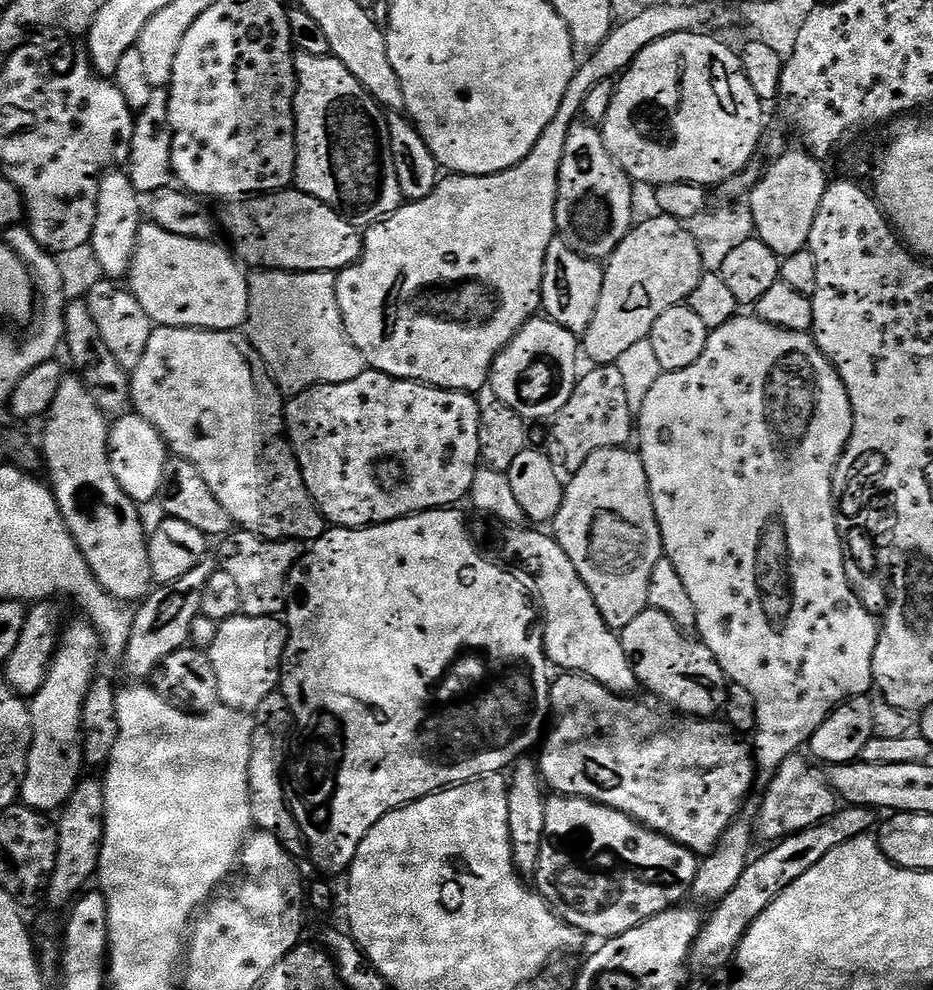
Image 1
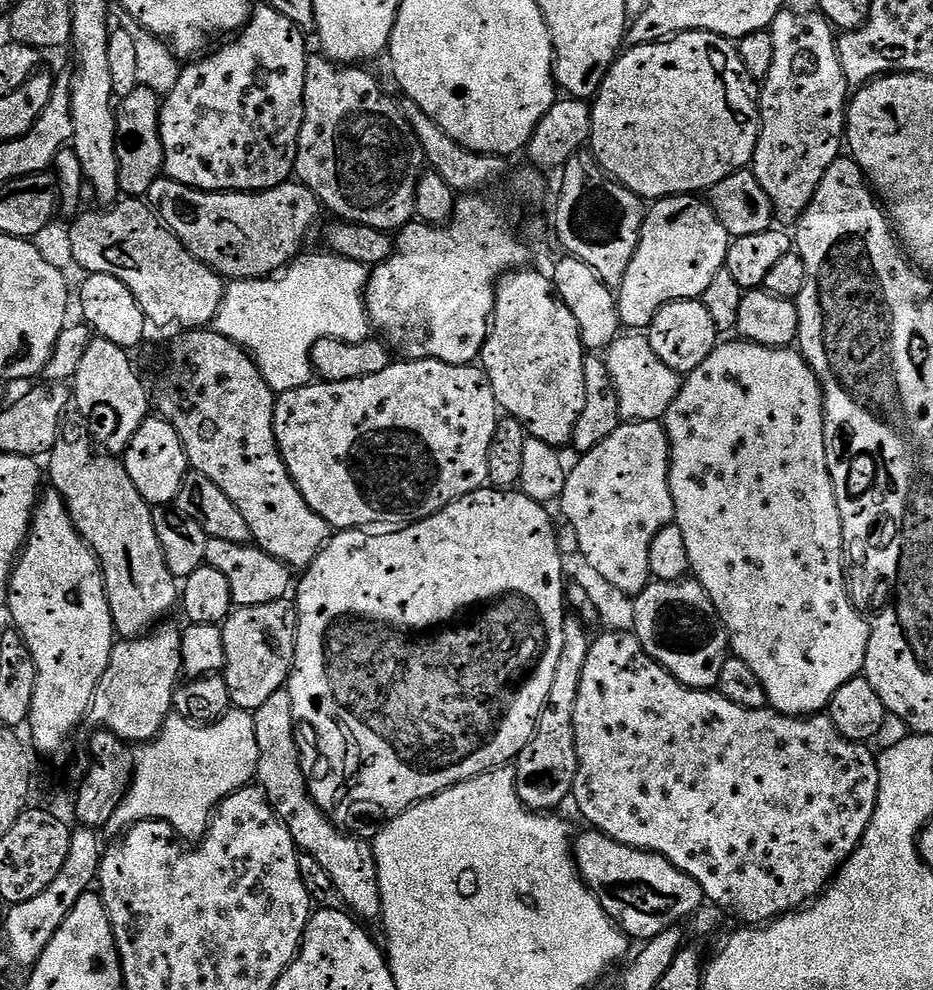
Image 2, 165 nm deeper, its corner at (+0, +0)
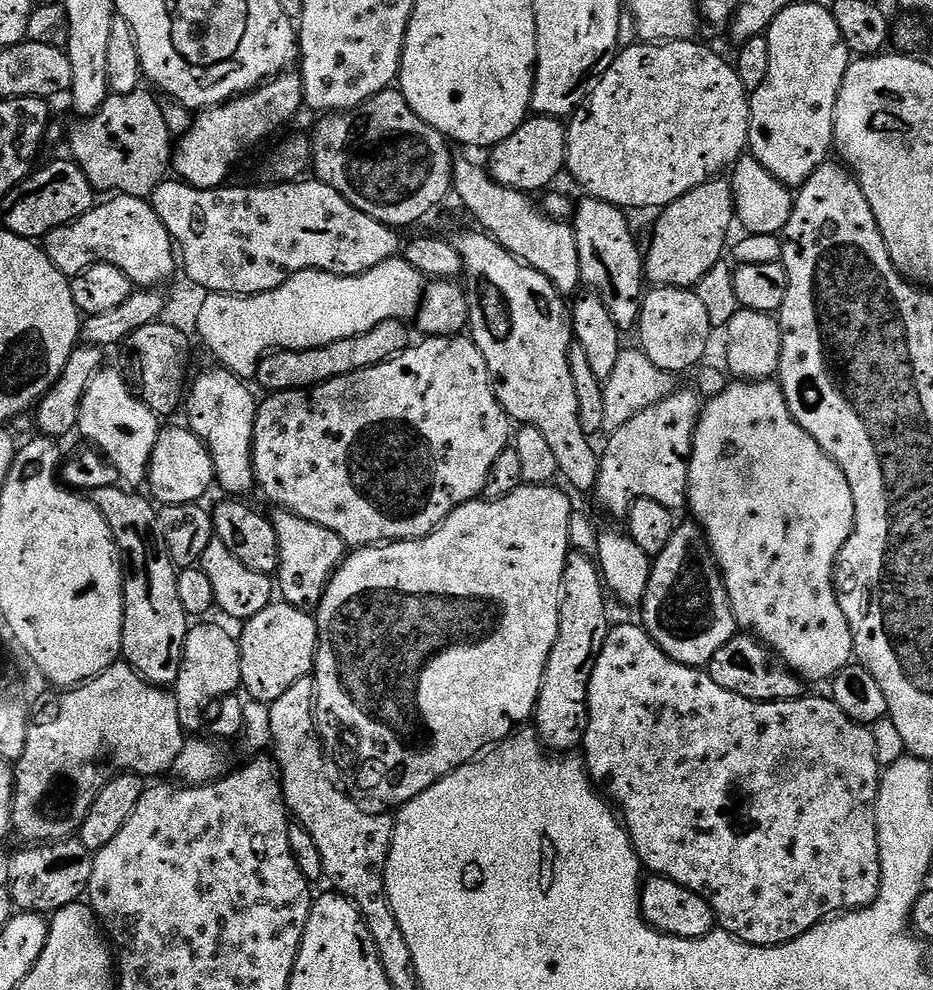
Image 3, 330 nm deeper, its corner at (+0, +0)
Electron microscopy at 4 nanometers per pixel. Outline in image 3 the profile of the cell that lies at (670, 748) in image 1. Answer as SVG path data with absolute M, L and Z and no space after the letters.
M639 623L620 624L617 628L615 625L609 631L606 642L602 646L602 654L598 654L598 662L594 666L594 674L590 674L588 725L584 731L583 752L582 760L586 765L586 771L592 783L618 809L619 815L622 817L622 823L628 829L628 835L632 838L632 845L638 854L641 865L649 873L664 876L667 880L673 880L678 886L686 886L686 890L701 896L712 907L712 914L716 917L717 925L723 931L729 932L735 940L741 940L759 948L773 948L779 944L790 942L802 934L806 934L814 926L823 924L825 920L837 914L855 912L858 908L869 908L878 898L878 890L880 889L880 851L878 850L878 830L876 829L876 799L880 793L882 765L880 765L876 757L876 743L874 742L872 728L862 724L855 724L853 720L846 718L846 714L842 714L840 707L827 695L811 696L811 694L805 694L799 700L779 700L769 704L759 704L756 700L747 700L738 694L730 694L730 690L722 690L722 686L718 686L718 682L714 682L714 678L710 678L707 671L674 662L674 658L670 658L665 654L652 641L650 634Z

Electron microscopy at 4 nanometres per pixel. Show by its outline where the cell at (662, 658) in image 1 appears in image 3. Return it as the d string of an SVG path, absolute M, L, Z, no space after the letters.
M695 522L687 523L677 523L666 550L653 559L642 605L642 627L674 662L703 669L726 642L738 635L738 629L720 567L708 549L704 530Z

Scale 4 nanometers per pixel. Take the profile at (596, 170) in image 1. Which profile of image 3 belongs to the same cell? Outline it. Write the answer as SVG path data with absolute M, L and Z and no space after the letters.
M584 198L581 204L577 203L574 208L574 215L570 223L572 231L576 234L578 242L578 258L580 259L580 279L585 285L588 284L591 291L610 310L610 318L621 330L628 330L628 327L635 325L640 319L640 301L646 295L646 277L644 275L644 256L642 248L636 245L636 236L628 225L625 209L616 208L610 202Z

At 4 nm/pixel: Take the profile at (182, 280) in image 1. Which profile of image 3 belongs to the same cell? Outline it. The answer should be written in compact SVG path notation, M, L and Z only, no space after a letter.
M113 195L103 204L97 203L82 218L75 220L73 224L63 224L60 228L50 230L48 235L43 237L42 247L44 253L54 262L54 266L63 276L69 278L76 276L80 272L86 271L95 264L109 264L118 266L126 278L130 278L133 285L144 290L152 290L156 284L164 284L175 272L178 272L178 256L174 251L174 241L162 218L153 210L151 203L147 199L138 196Z

